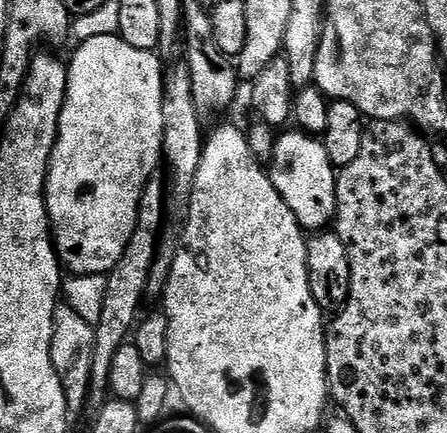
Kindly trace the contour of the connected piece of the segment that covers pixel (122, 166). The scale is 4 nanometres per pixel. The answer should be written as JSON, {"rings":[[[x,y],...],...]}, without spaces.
{"rings":[[[97,36],[81,41],[77,45],[74,57],[68,60],[68,86],[66,87],[66,101],[60,114],[58,123],[58,141],[50,155],[50,166],[46,169],[46,213],[50,215],[50,226],[54,237],[54,246],[59,261],[71,273],[109,273],[116,266],[116,262],[124,254],[130,235],[138,222],[138,203],[142,197],[142,186],[159,171],[163,163],[162,139],[164,138],[164,110],[162,109],[162,93],[164,91],[164,67],[158,61],[157,51],[136,50],[136,46],[128,46],[121,36]]]}

